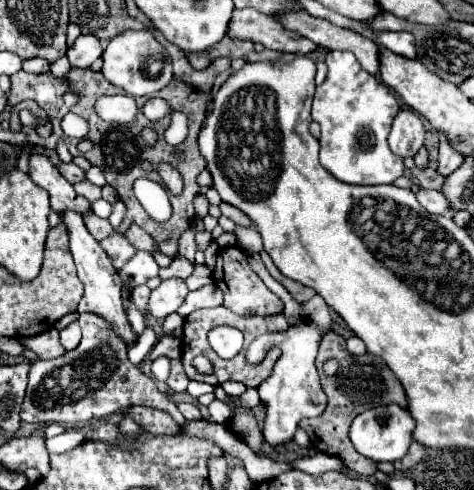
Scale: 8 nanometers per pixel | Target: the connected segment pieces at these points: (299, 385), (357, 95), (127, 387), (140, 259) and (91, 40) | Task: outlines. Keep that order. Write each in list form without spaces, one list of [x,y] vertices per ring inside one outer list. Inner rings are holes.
[[[302,320],[296,326],[290,326],[284,332],[272,334],[274,346],[280,346],[282,354],[280,360],[276,360],[272,374],[264,384],[260,384],[260,400],[266,406],[266,420],[264,420],[264,440],[276,448],[280,444],[288,444],[294,440],[298,422],[304,418],[320,416],[326,408],[326,394],[320,386],[320,376],[316,370],[316,354],[322,340],[322,330],[312,320]]]
[[[328,52],[326,66],[326,82],[316,88],[312,106],[312,120],[322,128],[320,164],[346,184],[392,184],[406,172],[404,160],[392,154],[386,142],[390,124],[400,110],[394,92],[368,74],[352,52]]]
[[[86,312],[78,318],[82,328],[82,342],[78,348],[54,360],[38,360],[30,368],[26,398],[22,404],[22,420],[38,424],[74,424],[102,420],[126,406],[152,406],[166,410],[182,426],[184,416],[178,408],[170,408],[168,394],[160,392],[152,378],[128,360],[128,344],[112,332],[112,326],[96,314]]]
[[[140,250],[122,270],[120,270],[120,278],[126,282],[126,276],[132,278],[132,282],[128,284],[128,290],[140,284],[146,284],[152,276],[158,276],[158,262],[154,260],[154,256],[150,252]]]
[[[78,36],[76,42],[68,48],[68,60],[76,68],[90,68],[94,60],[102,54],[100,40],[96,36]]]

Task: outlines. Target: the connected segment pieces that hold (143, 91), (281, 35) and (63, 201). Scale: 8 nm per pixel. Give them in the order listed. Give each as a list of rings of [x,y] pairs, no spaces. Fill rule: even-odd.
[[[128,30],[112,38],[102,54],[102,76],[130,96],[152,96],[172,82],[172,60],[148,30]]]
[[[252,8],[234,10],[226,34],[230,38],[252,40],[254,44],[262,44],[270,50],[280,50],[280,52],[310,54],[312,50],[318,48],[312,40],[292,30],[286,30],[276,18],[256,12]]]
[[[30,154],[28,156],[28,176],[50,194],[50,204],[54,212],[62,214],[66,210],[76,210],[82,214],[90,210],[90,202],[74,192],[72,184],[66,182],[64,176],[56,172],[56,166],[50,162],[48,156]]]

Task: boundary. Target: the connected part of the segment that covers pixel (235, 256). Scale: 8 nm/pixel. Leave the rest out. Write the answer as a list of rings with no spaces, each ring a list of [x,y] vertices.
[[[228,246],[222,248],[222,252],[218,254],[218,262],[216,262],[216,272],[214,272],[214,282],[218,288],[222,288],[224,292],[224,306],[230,308],[236,314],[246,314],[248,310],[254,310],[258,316],[262,314],[278,314],[284,310],[282,300],[270,292],[266,288],[266,284],[258,278],[258,274],[250,268],[248,264],[248,254],[238,248],[238,246]]]

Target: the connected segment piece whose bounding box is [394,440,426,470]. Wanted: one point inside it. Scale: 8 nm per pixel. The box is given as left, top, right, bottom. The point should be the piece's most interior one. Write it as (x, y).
(416, 453)

